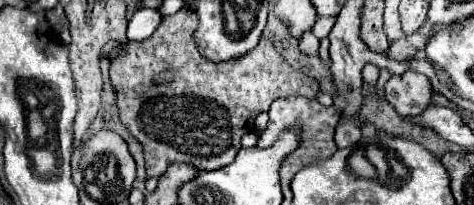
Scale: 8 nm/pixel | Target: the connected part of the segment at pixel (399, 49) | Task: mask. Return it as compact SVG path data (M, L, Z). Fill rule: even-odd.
M412 34L412 36L404 36L400 40L396 40L394 44L390 44L390 50L386 52L390 58L396 58L396 60L406 60L406 58L414 58L422 52L424 48L424 40L418 36L418 34Z

